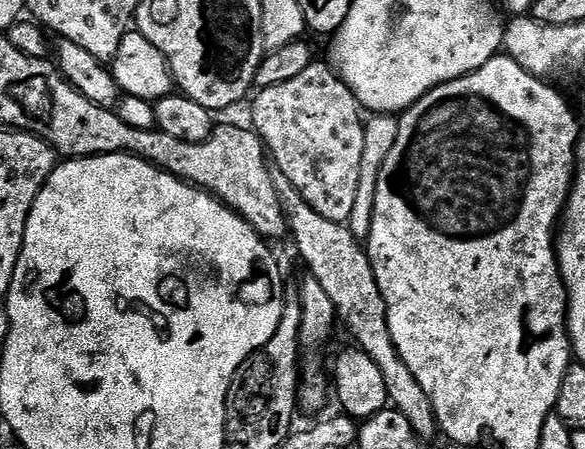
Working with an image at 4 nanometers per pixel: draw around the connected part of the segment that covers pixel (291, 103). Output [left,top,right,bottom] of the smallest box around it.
[250,64,365,224]

